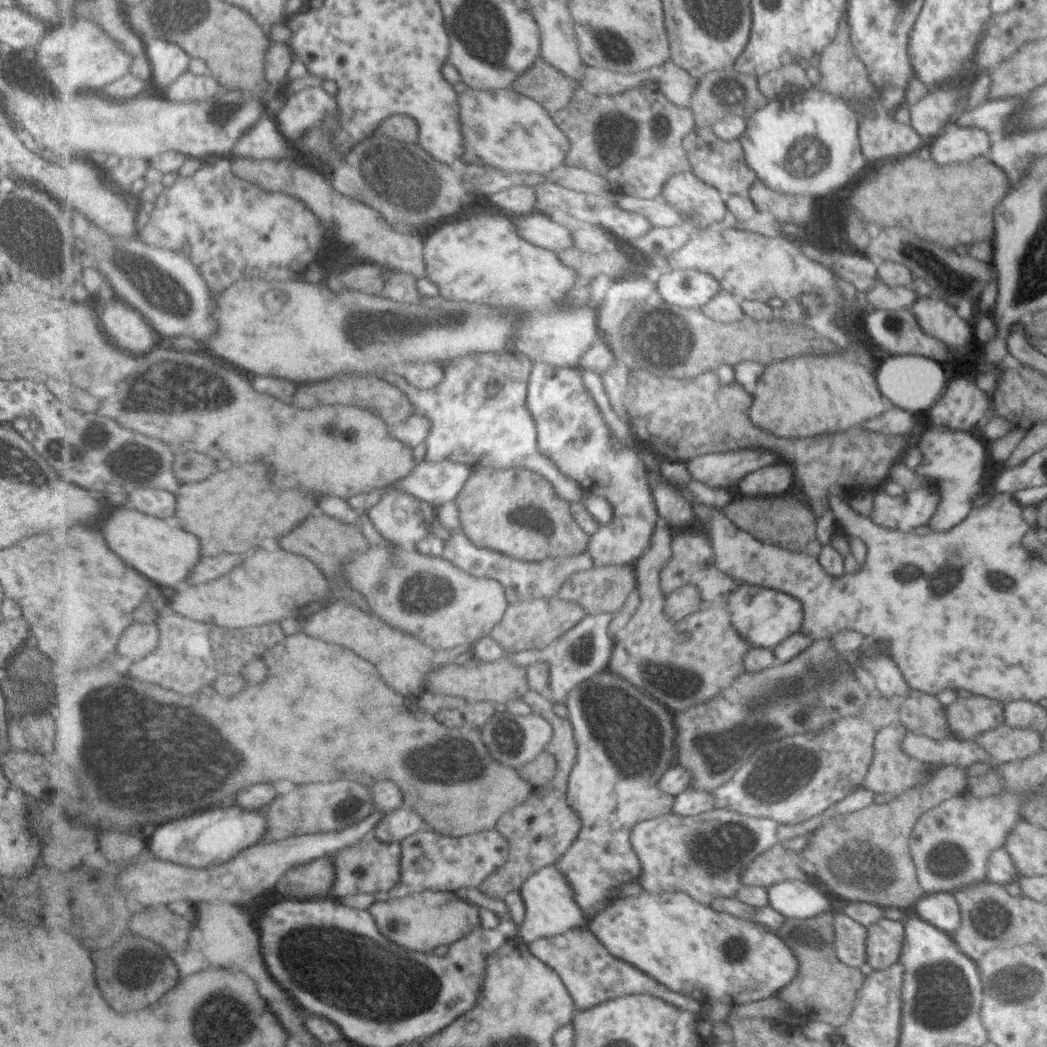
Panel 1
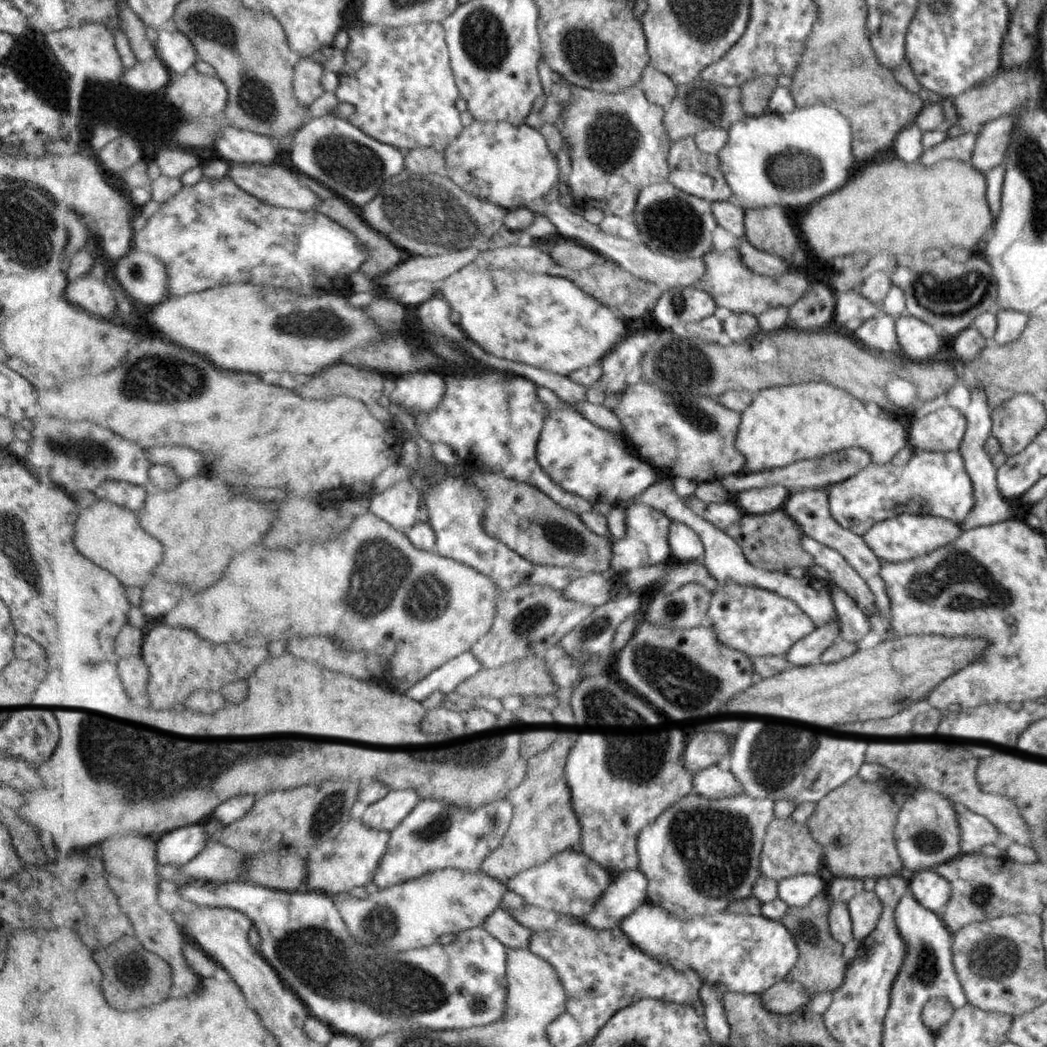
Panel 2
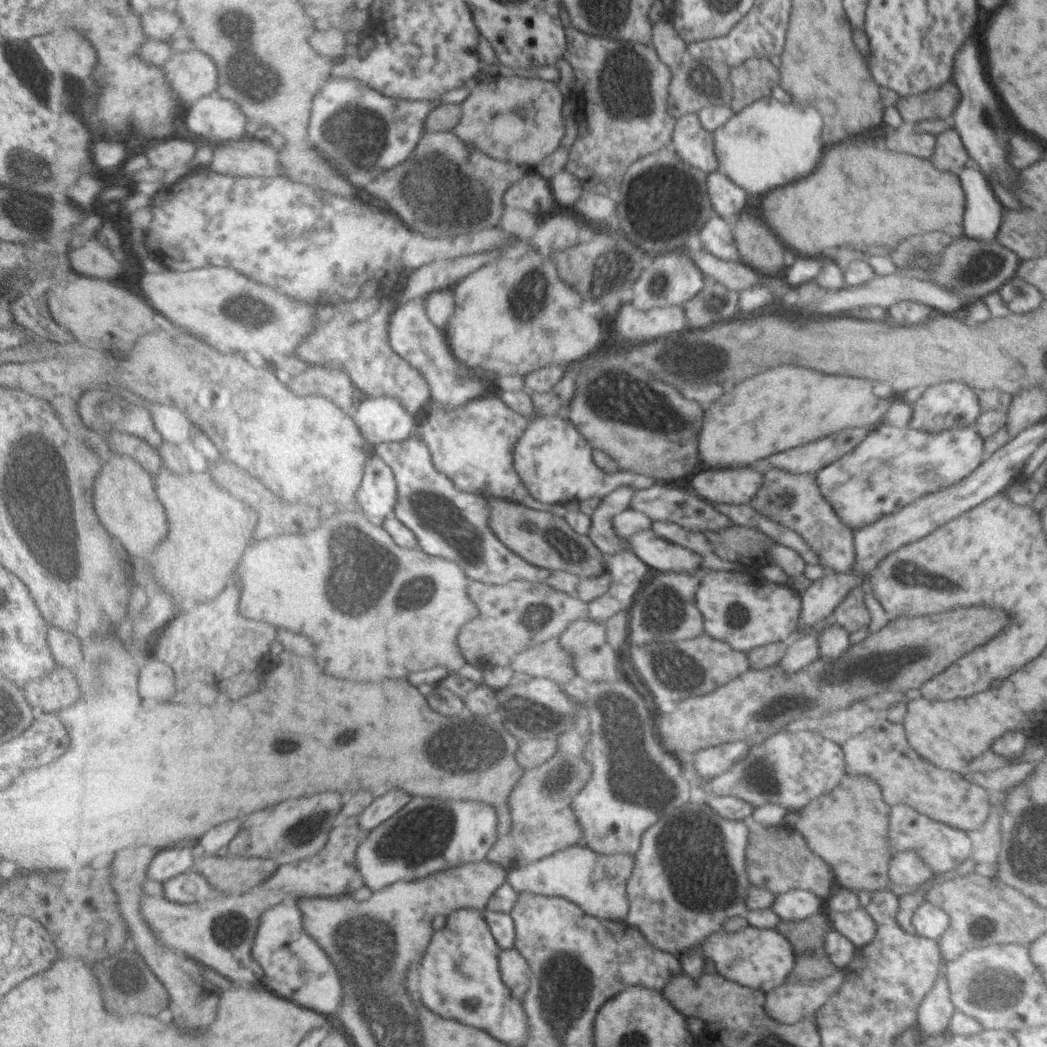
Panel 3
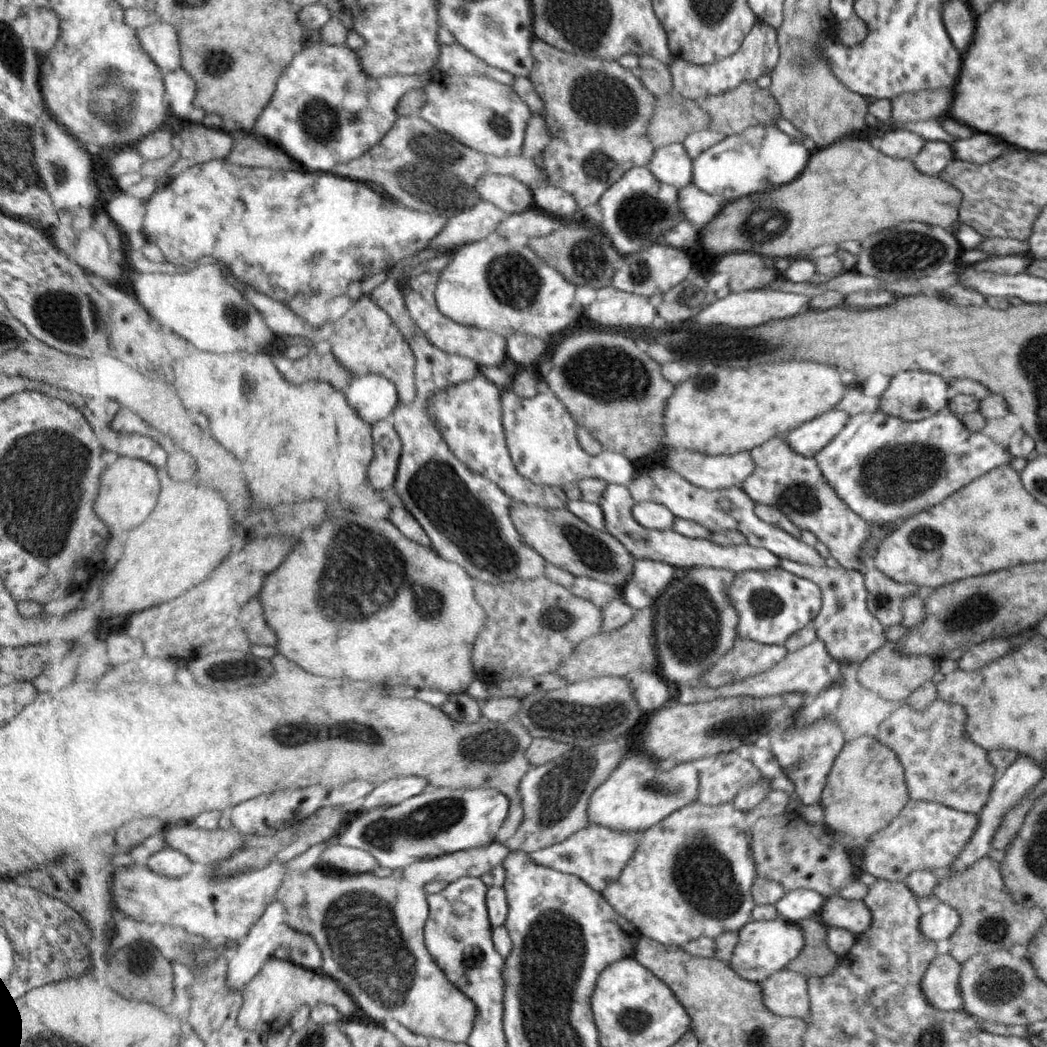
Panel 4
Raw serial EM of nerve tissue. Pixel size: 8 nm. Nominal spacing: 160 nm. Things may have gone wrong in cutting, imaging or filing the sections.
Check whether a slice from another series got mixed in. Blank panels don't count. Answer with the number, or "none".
none

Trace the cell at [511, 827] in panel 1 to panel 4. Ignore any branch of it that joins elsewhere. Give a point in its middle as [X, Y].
[558, 790]

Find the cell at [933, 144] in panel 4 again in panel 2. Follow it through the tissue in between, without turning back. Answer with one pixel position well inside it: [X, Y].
[990, 146]

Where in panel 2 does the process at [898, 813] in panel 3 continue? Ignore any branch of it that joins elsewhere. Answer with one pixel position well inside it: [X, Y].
[976, 831]

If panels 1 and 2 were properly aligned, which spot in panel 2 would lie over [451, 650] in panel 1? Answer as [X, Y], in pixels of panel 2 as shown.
[451, 655]

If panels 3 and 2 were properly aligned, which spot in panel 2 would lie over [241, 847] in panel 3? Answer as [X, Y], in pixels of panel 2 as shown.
[234, 836]

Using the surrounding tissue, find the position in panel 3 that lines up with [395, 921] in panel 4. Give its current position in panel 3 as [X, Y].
[391, 954]

